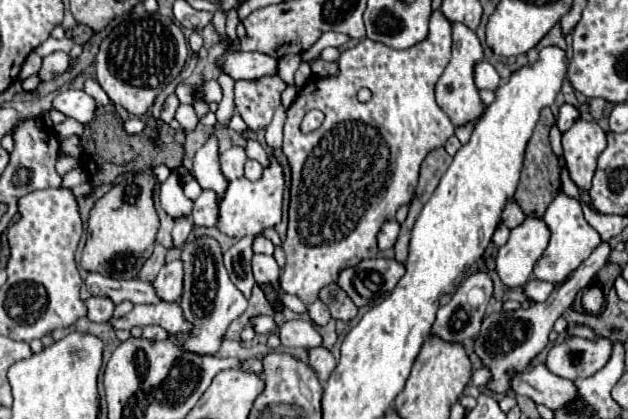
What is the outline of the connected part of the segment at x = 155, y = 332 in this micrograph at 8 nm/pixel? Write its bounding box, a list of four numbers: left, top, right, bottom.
[143,325,169,339]

